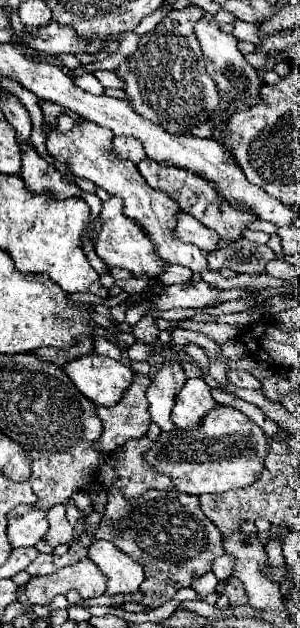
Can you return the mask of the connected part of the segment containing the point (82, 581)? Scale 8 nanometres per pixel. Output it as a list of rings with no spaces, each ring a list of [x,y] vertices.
[[[88,558],[72,566],[66,566],[50,576],[36,576],[26,584],[26,596],[30,604],[46,606],[58,594],[68,594],[76,590],[82,598],[94,598],[104,594],[106,578]]]

